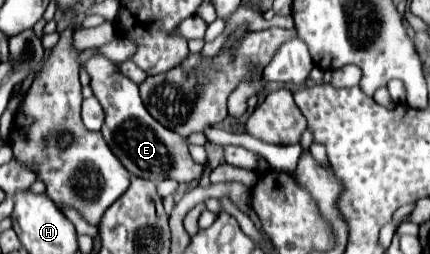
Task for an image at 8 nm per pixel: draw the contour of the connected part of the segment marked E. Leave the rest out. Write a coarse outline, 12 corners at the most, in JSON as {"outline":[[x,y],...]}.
{"outline":[[102,55],[84,67],[106,113],[102,135],[130,175],[202,175],[138,85]]}

